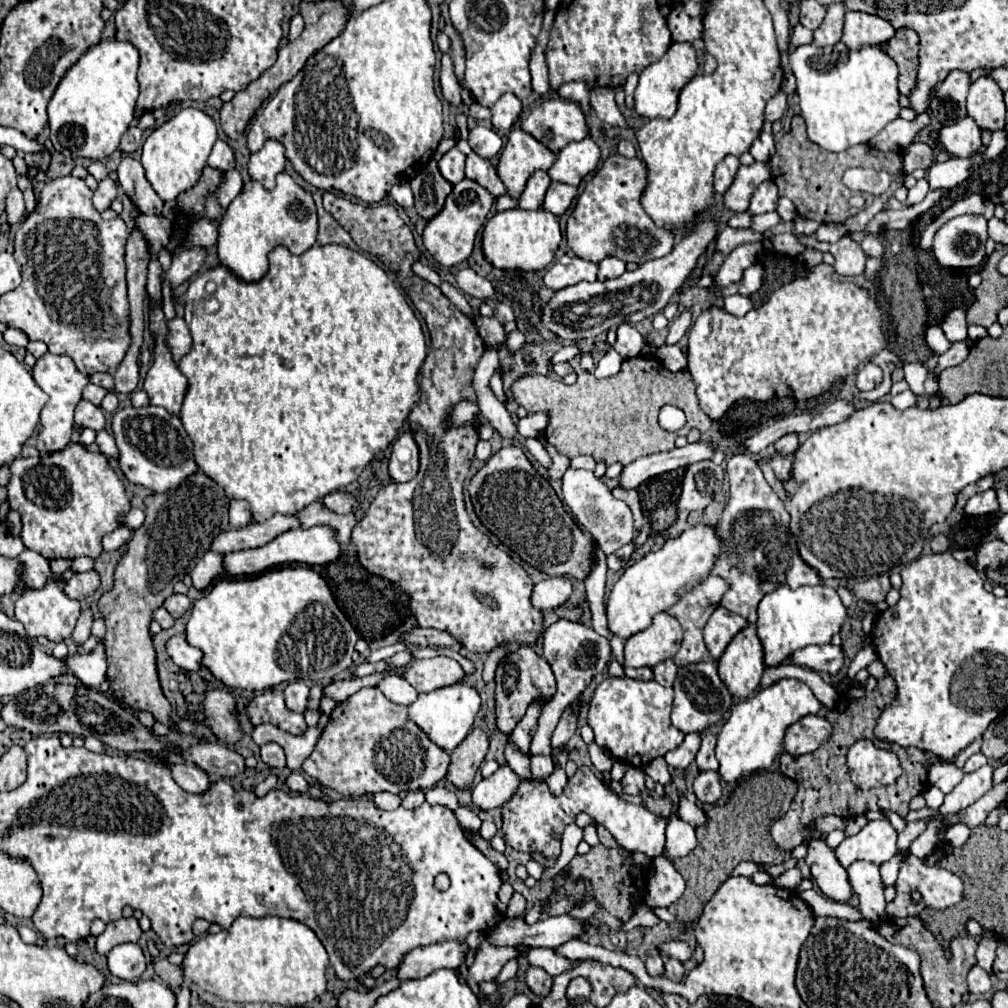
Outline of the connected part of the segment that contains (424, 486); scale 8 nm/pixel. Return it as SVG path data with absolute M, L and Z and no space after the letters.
M324 192L322 202L324 210L336 218L336 222L354 238L354 242L364 252L376 256L384 266L388 264L388 270L396 272L404 292L410 296L414 306L424 316L430 332L430 352L420 370L422 396L416 408L408 416L410 430L420 448L420 472L410 482L404 484L390 482L388 486L384 486L374 498L374 502L368 506L364 518L354 526L352 544L356 546L360 564L368 572L392 582L396 590L408 596L408 610L412 610L420 628L436 628L450 632L456 638L456 642L460 642L470 652L490 652L490 648L496 648L498 644L536 646L542 632L542 612L534 608L530 602L530 594L534 588L530 576L518 562L514 562L506 552L494 546L490 538L472 524L464 506L462 484L474 460L474 448L476 442L480 440L478 432L474 426L454 428L448 422L448 414L458 402L464 400L476 402L472 378L486 350L486 344L478 334L476 326L440 292L440 288L432 286L430 282L422 280L412 272L412 264L420 258L420 250L416 248L412 230L404 224L404 220L398 216L394 206L390 204L366 206L350 202L342 194L334 192Z

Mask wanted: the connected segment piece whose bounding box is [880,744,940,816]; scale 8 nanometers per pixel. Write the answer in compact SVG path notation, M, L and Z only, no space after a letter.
M880 746L880 748L890 748L892 752L898 754L900 764L904 768L902 776L890 786L890 792L894 790L894 794L890 796L890 810L906 816L908 814L908 802L912 796L922 794L928 788L928 778L926 778L926 764L932 760L940 760L940 758L930 758L926 756L926 752L918 750L918 748L900 748L900 746Z

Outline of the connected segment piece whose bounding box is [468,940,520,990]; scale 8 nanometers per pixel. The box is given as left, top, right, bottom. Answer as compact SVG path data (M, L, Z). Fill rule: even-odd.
M482 940L480 942L480 948L474 956L474 962L468 970L468 984L472 990L476 990L476 984L480 982L490 982L494 980L502 966L510 960L510 958L516 958L520 956L514 948L510 946L492 946L490 942Z

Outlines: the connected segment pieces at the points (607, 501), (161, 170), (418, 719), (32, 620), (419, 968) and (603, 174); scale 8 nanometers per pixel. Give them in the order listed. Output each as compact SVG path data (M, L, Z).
M568 468L562 478L562 500L572 510L574 518L592 534L592 538L602 546L606 554L616 552L620 546L632 542L634 538L634 520L628 506L616 500L610 488L596 478L590 470L574 470Z
M182 108L176 116L156 128L142 146L142 166L156 194L162 200L176 200L178 194L190 190L198 182L216 140L218 132L214 120L198 108Z
M458 682L448 688L440 688L428 694L418 694L418 698L408 706L408 718L416 722L428 734L428 738L436 742L436 746L452 752L472 730L478 708L480 708L478 692L472 686Z
M48 582L48 586L42 586L40 590L28 590L28 586L24 586L24 590L18 590L14 618L26 628L26 634L30 638L46 636L52 642L62 642L72 636L78 616L80 616L80 602L68 598L64 588L58 586L56 582Z
M438 942L410 950L398 966L398 980L416 980L432 974L440 968L456 970L468 956L468 944L464 942Z
M620 154L608 156L598 172L588 180L584 192L566 222L568 248L592 262L602 262L606 256L616 256L622 262L648 262L662 258L674 248L674 232L658 228L640 204L640 192L646 184L646 166L640 158L624 158Z

